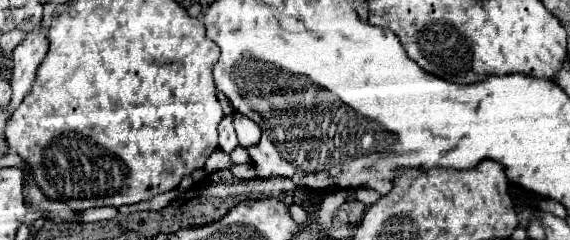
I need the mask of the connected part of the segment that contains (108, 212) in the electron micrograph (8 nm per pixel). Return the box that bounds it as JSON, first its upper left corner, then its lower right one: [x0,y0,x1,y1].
[80,207,118,222]

